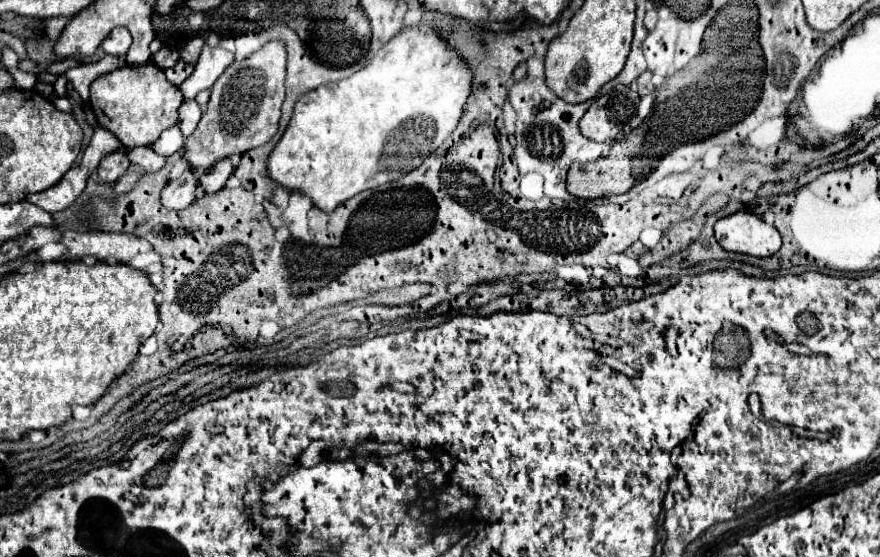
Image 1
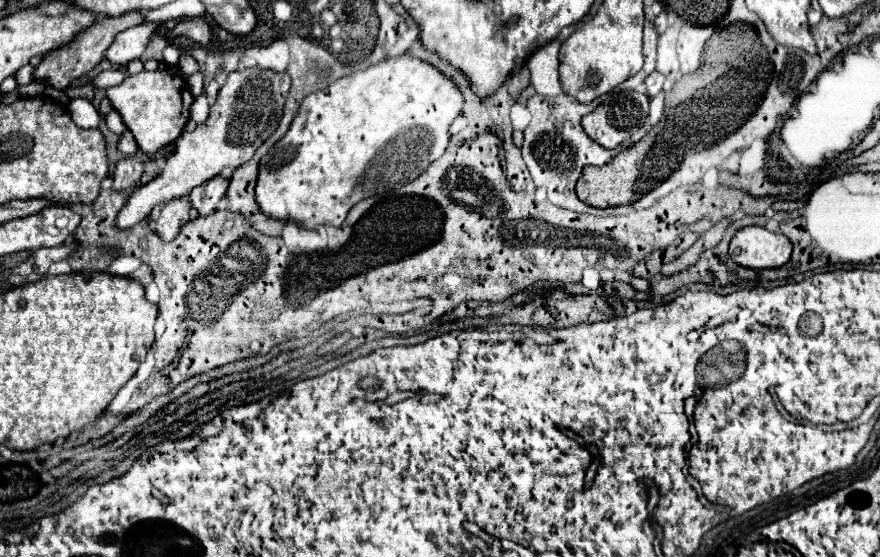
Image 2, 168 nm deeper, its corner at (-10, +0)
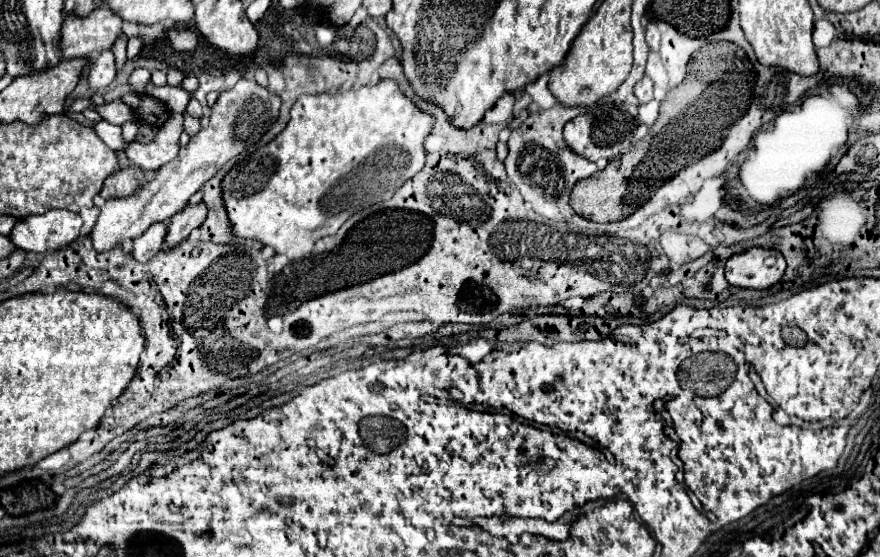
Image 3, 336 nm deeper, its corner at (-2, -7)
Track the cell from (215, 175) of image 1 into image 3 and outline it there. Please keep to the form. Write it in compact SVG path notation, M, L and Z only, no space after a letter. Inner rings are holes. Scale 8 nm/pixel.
M202 202L184 206L180 212L176 212L176 216L170 218L166 244L168 244L168 246L174 246L174 244L178 244L180 240L188 238L188 234L204 222L204 216L206 216L206 214L208 214L208 208L206 208Z

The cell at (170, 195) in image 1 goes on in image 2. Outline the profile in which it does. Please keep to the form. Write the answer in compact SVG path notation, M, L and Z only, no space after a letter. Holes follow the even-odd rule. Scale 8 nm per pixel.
M180 197L180 201L170 201L168 205L162 207L160 217L154 223L154 231L158 233L158 237L162 241L172 241L180 227L188 221L190 213L190 205L188 205L188 197Z

